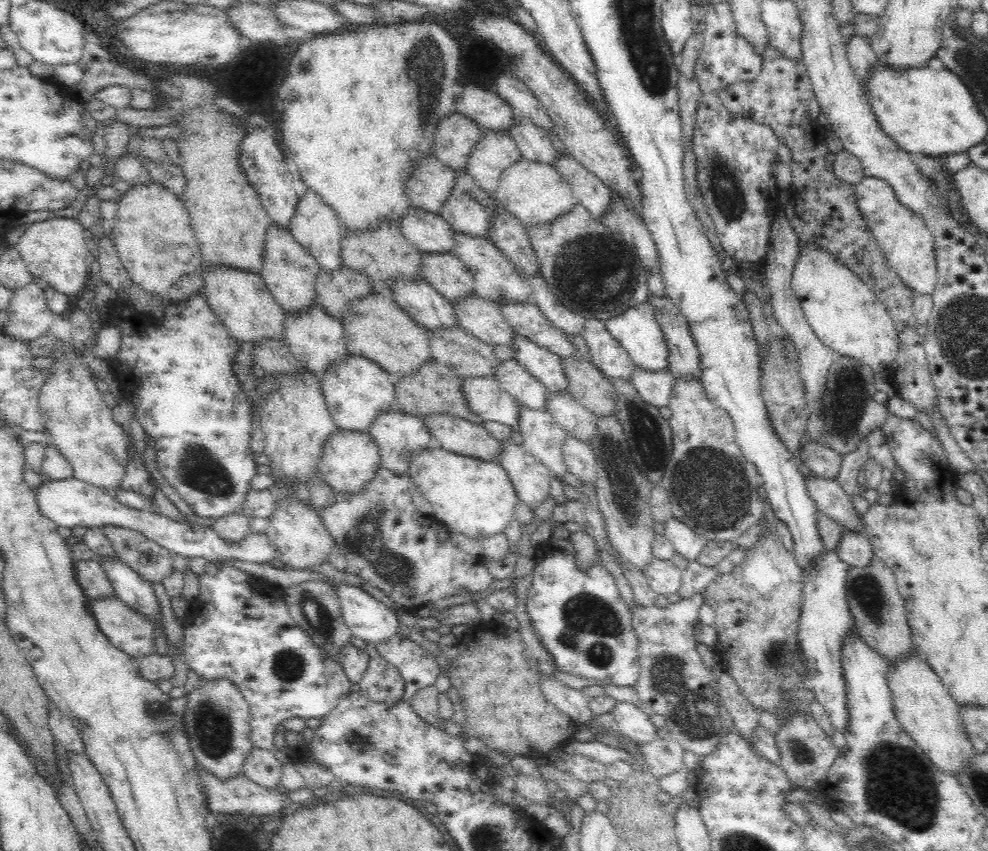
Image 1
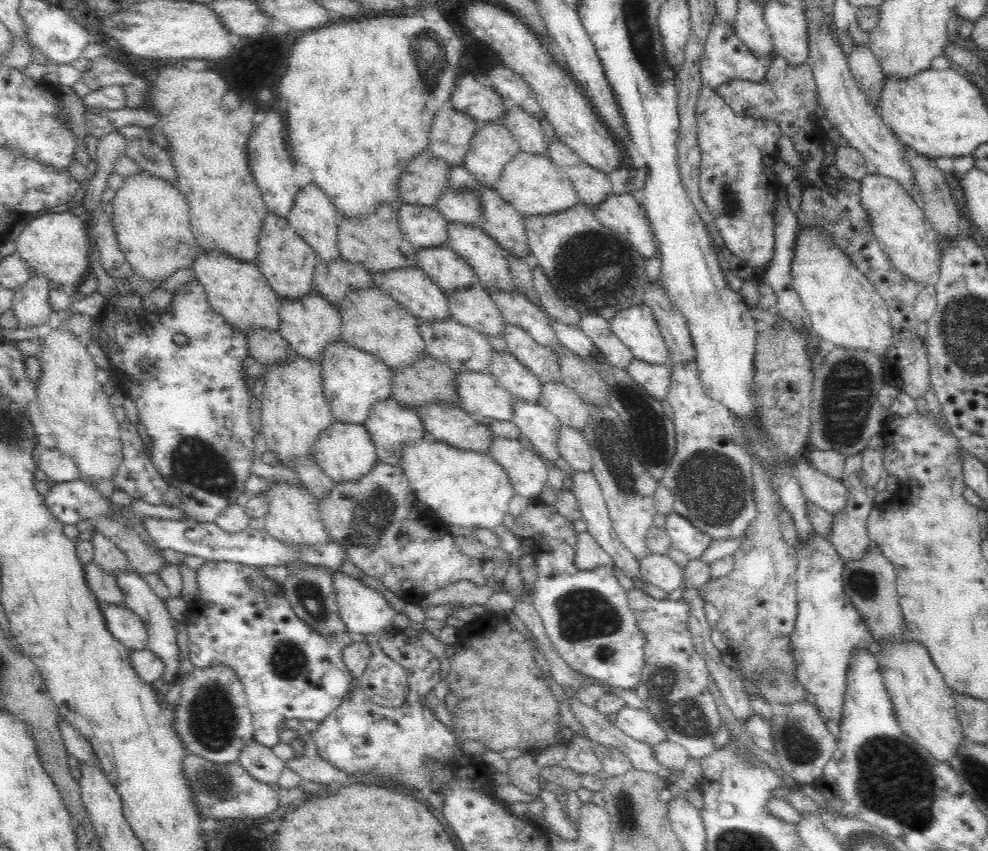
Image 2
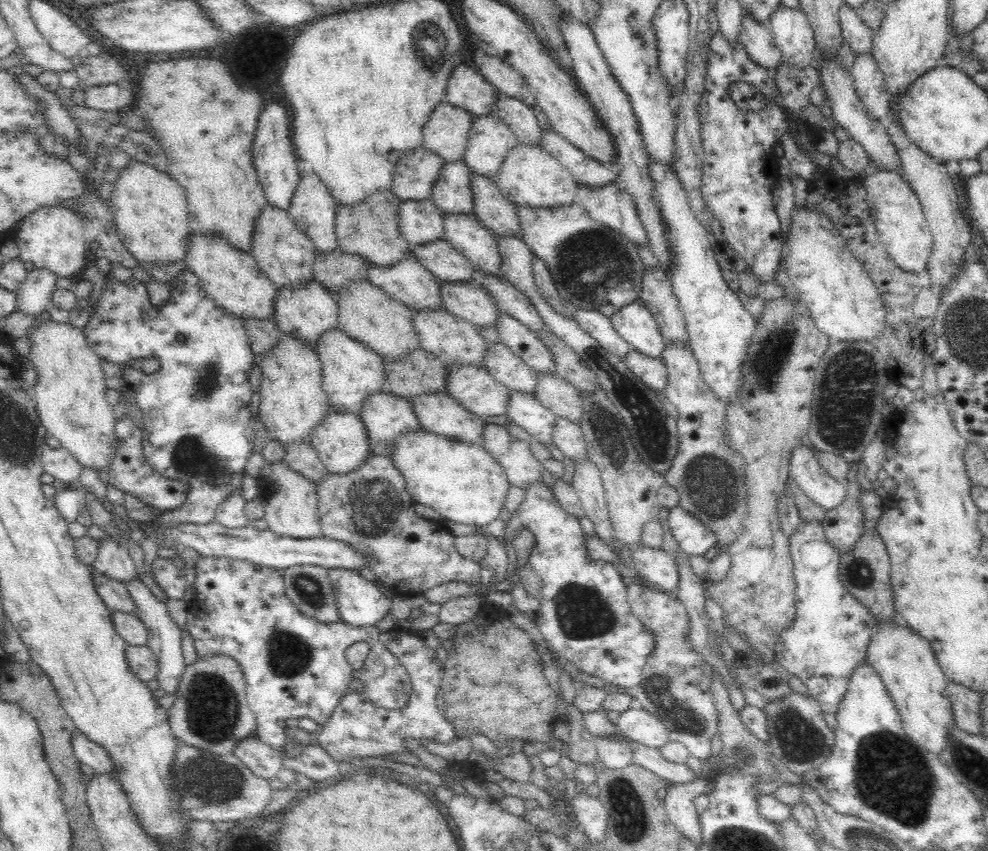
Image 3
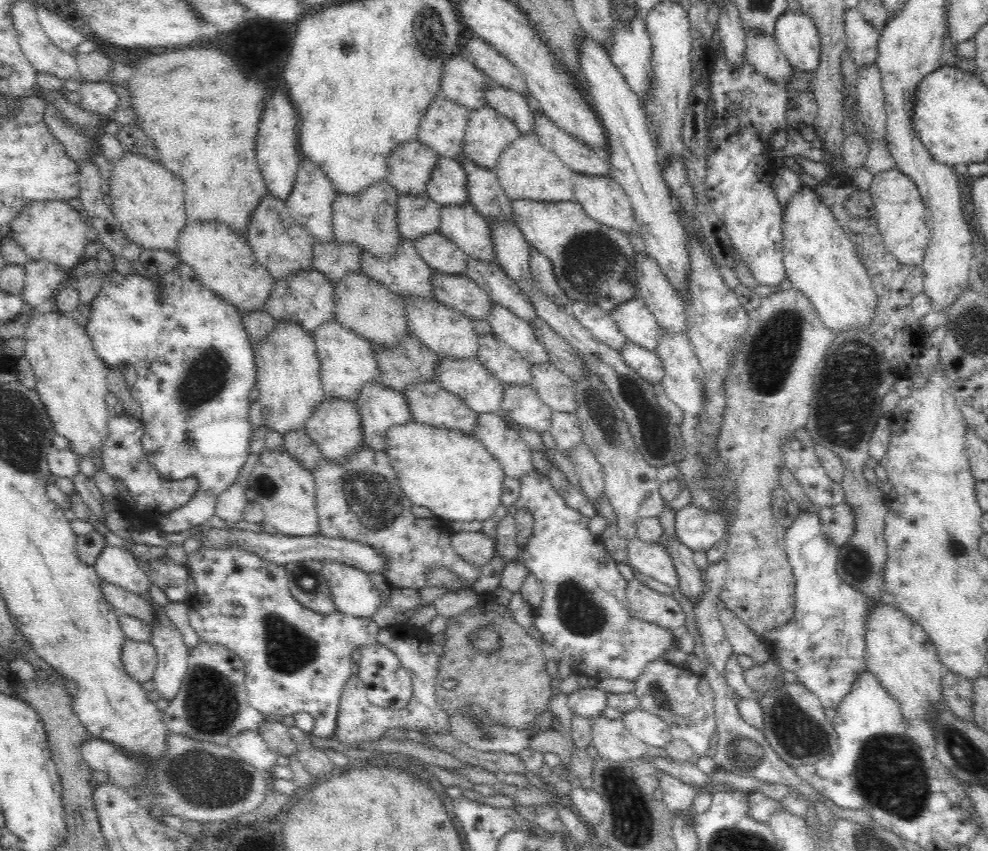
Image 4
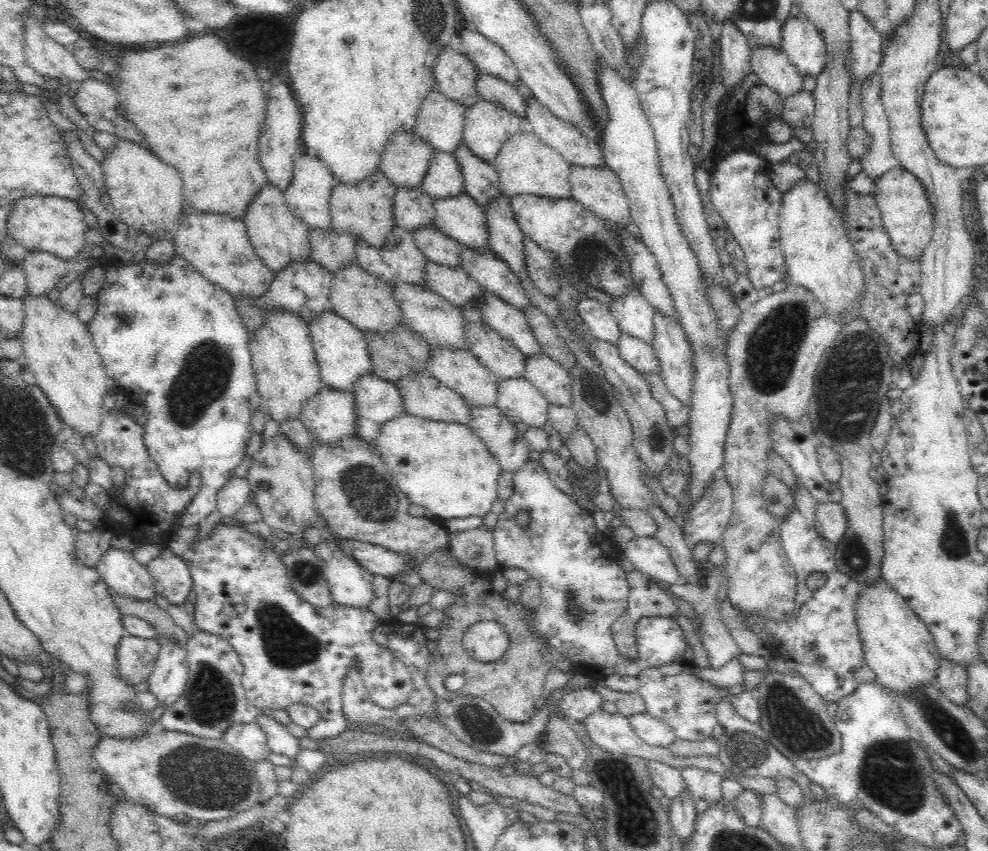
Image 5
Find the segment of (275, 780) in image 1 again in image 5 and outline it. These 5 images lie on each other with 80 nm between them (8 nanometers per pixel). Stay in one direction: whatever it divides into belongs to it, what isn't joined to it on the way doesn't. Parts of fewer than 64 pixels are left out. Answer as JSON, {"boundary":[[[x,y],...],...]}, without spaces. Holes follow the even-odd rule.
{"boundary":[[[232,724],[223,734],[226,744],[252,763],[268,761],[272,753],[258,724]]]}

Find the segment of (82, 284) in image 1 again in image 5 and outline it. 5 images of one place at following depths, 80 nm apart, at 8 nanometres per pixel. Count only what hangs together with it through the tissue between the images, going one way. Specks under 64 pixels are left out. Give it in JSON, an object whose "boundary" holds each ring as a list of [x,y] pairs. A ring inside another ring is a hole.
{"boundary":[[[36,195],[17,200],[7,220],[7,234],[24,246],[26,252],[46,252],[66,262],[85,247],[87,228],[82,206],[75,200],[55,196]]]}

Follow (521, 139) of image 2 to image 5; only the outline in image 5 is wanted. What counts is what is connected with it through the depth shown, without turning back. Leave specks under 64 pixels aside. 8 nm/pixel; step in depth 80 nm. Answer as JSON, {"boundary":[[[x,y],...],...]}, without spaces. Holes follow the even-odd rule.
{"boundary":[[[486,74],[479,75],[479,79],[476,81],[476,91],[480,98],[504,106],[505,110],[514,113],[522,120],[525,118],[525,98],[520,96],[515,86]]]}

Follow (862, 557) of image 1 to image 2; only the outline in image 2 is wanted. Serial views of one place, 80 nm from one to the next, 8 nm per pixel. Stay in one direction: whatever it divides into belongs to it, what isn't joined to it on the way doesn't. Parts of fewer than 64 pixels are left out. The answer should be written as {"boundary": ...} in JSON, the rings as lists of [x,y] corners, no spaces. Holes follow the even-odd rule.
{"boundary":[[[863,450],[856,452],[850,456],[845,457],[844,470],[842,470],[842,476],[839,478],[842,484],[847,490],[847,504],[846,508],[833,516],[834,528],[832,528],[832,534],[830,534],[830,542],[834,546],[836,553],[848,562],[858,562],[871,546],[870,538],[867,536],[867,519],[869,515],[876,510],[873,504],[873,500],[869,498],[864,489],[863,477],[861,475],[861,468],[863,465]]]}

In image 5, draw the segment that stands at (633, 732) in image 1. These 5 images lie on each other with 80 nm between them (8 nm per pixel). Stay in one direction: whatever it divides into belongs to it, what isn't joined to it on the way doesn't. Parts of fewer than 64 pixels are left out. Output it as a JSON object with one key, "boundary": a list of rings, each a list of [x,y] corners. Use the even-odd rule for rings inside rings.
{"boundary":[[[647,712],[628,716],[628,723],[632,730],[645,742],[652,746],[667,747],[677,738],[674,731],[658,718]]]}

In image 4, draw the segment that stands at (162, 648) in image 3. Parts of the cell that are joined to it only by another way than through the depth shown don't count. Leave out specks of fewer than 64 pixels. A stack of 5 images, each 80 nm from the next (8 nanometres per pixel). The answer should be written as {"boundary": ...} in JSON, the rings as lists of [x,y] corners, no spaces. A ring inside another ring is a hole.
{"boundary":[[[142,592],[138,597],[149,601],[154,611],[148,642],[154,646],[157,655],[157,668],[152,678],[155,689],[161,698],[171,701],[186,674],[188,649],[178,627],[168,618],[165,607],[152,601],[148,592]]]}

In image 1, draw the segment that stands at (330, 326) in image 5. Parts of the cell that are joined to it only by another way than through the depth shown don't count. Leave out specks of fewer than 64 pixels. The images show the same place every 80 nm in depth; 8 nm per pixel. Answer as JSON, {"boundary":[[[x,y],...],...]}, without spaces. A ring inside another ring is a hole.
{"boundary":[[[350,355],[330,366],[321,379],[322,396],[332,420],[343,431],[366,432],[380,413],[394,406],[396,380],[394,375],[381,369],[362,356]]]}

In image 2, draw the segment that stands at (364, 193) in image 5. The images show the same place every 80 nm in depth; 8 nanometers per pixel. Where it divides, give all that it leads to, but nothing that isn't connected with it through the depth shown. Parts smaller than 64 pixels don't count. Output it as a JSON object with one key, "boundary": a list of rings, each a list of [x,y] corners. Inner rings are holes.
{"boundary":[[[382,203],[373,213],[348,219],[340,216],[337,239],[340,258],[360,263],[371,273],[385,273],[399,268],[418,267],[417,248],[408,242],[399,229],[399,210],[394,205]]]}

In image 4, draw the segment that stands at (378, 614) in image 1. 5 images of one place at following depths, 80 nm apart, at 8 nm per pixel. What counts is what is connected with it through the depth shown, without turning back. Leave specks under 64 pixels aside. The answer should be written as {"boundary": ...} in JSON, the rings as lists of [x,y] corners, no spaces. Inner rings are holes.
{"boundary":[[[326,562],[323,566],[335,610],[354,618],[371,619],[384,600],[368,573],[336,562]]]}

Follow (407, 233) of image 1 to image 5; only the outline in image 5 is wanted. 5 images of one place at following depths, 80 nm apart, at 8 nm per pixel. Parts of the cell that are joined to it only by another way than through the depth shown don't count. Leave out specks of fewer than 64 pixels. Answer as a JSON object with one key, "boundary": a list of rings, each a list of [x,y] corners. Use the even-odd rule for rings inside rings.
{"boundary":[[[421,187],[397,188],[394,195],[395,226],[411,233],[434,224],[435,201]]]}

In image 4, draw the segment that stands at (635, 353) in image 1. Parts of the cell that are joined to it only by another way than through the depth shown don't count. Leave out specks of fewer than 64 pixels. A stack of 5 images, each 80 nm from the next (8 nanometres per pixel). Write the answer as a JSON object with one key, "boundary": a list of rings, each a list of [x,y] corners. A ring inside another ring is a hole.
{"boundary":[[[636,295],[616,306],[610,315],[628,342],[655,352],[662,332],[642,297]]]}

